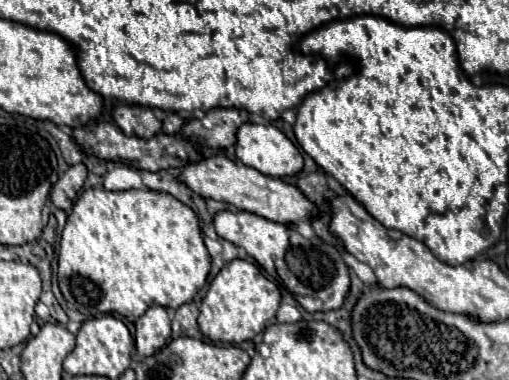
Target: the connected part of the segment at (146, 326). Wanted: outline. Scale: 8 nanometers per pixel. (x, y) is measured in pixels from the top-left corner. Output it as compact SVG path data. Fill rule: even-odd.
M151 306L135 322L135 348L141 356L151 356L171 340L171 320L163 306Z

